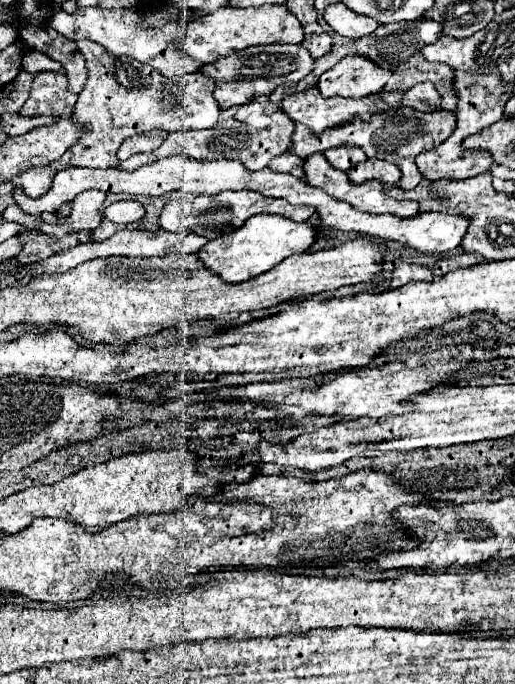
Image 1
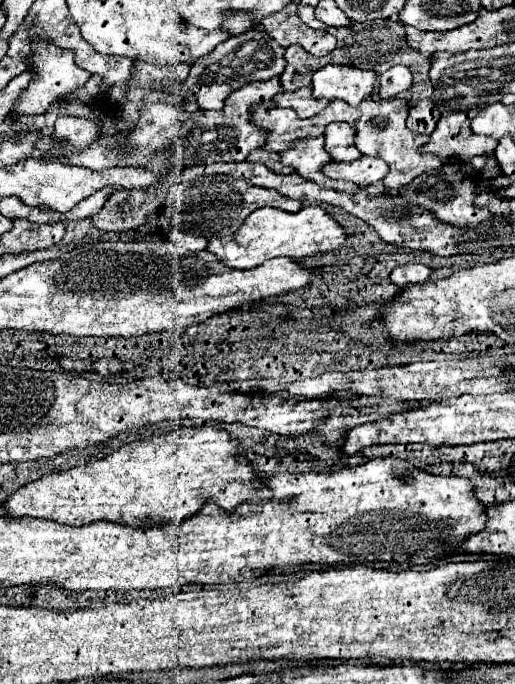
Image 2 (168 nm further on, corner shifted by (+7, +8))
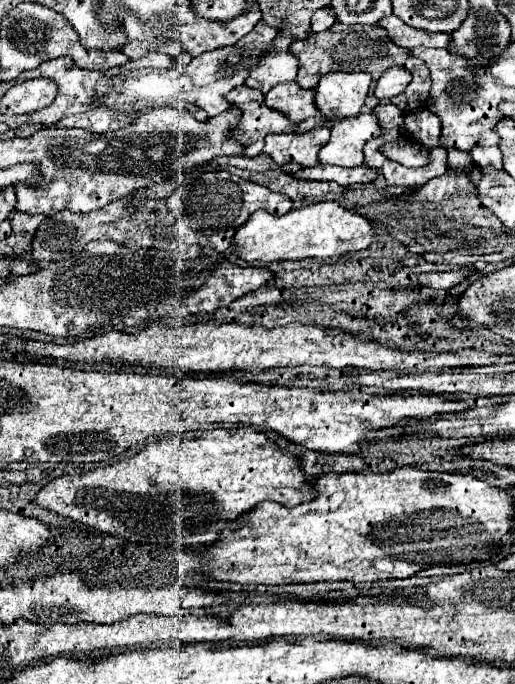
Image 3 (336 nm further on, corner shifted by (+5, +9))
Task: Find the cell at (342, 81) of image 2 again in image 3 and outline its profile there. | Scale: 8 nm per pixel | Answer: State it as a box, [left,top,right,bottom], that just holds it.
[314,72,372,120]

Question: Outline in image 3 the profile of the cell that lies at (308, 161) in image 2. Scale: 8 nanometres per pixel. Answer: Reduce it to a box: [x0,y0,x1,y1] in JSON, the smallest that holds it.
[264,126,330,166]

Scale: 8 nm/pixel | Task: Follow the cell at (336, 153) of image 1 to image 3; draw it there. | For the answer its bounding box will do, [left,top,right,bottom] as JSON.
[320,112,382,166]

